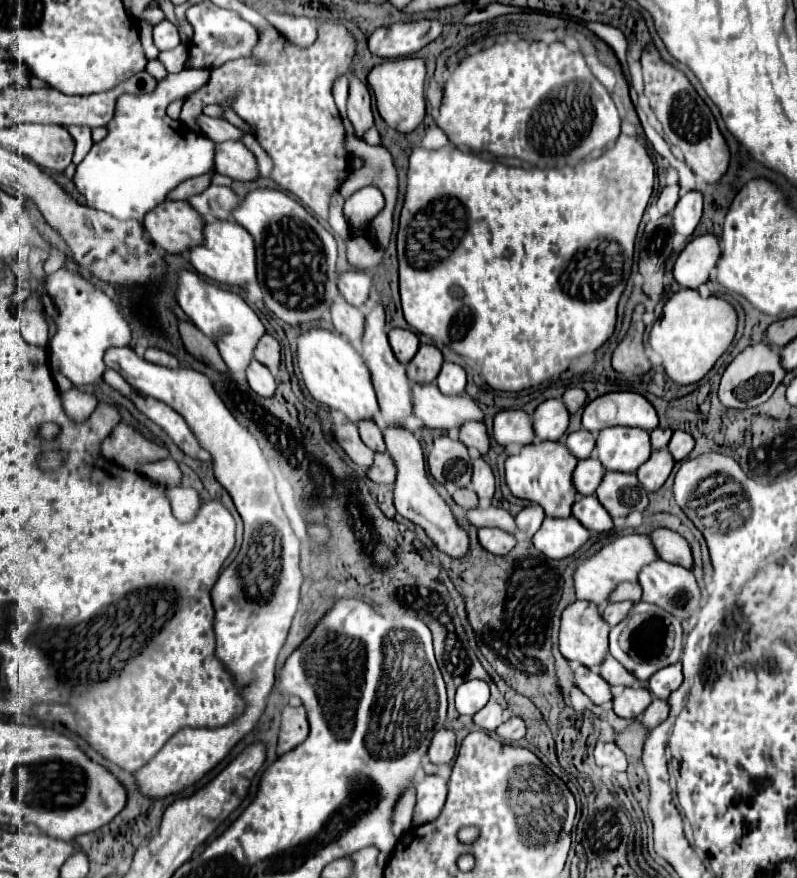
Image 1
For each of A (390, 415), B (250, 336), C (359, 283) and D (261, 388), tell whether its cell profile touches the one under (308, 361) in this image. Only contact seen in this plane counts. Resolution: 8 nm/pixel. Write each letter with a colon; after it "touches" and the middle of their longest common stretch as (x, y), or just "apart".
A: touches (372, 382)
B: apart
C: apart
D: apart

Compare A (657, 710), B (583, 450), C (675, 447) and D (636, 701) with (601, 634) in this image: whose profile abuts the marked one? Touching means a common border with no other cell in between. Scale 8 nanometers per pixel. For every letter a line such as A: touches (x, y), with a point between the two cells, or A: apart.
A: apart
B: apart
C: apart
D: apart

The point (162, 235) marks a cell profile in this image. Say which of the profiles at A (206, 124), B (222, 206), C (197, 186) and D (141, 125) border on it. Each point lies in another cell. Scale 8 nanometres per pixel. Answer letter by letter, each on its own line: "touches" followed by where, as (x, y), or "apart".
A: apart
B: touches (196, 210)
C: touches (177, 199)
D: touches (153, 208)

